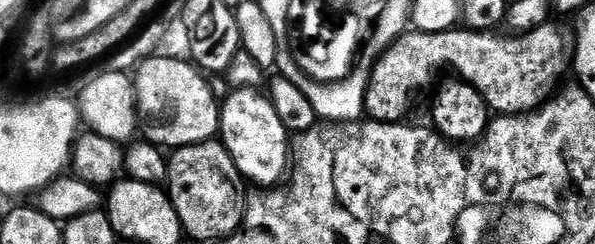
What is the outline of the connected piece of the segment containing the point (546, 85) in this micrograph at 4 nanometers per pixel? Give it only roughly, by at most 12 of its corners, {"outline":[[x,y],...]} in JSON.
{"outline":[[570,23],[522,34],[408,30],[375,61],[364,113],[408,119],[452,68],[492,113],[548,103]]}

